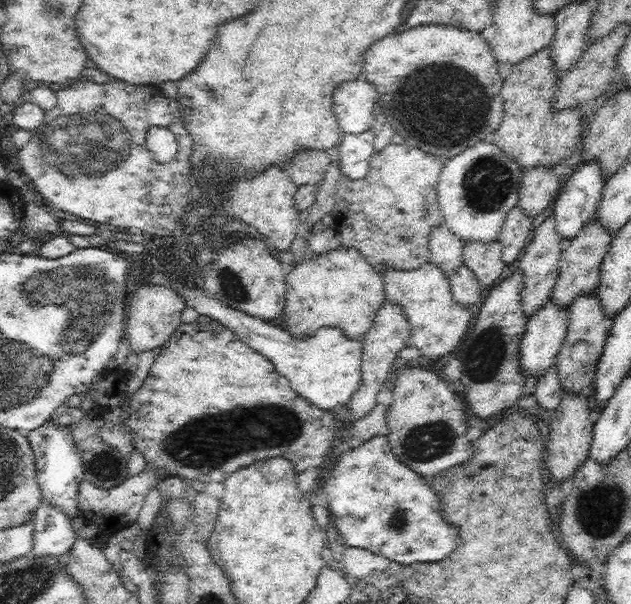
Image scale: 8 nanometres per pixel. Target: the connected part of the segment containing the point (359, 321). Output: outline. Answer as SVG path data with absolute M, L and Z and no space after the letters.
M338 245L324 253L296 261L285 274L286 332L294 340L308 339L320 328L340 328L347 336L364 336L374 313L385 299L382 274L353 245Z

